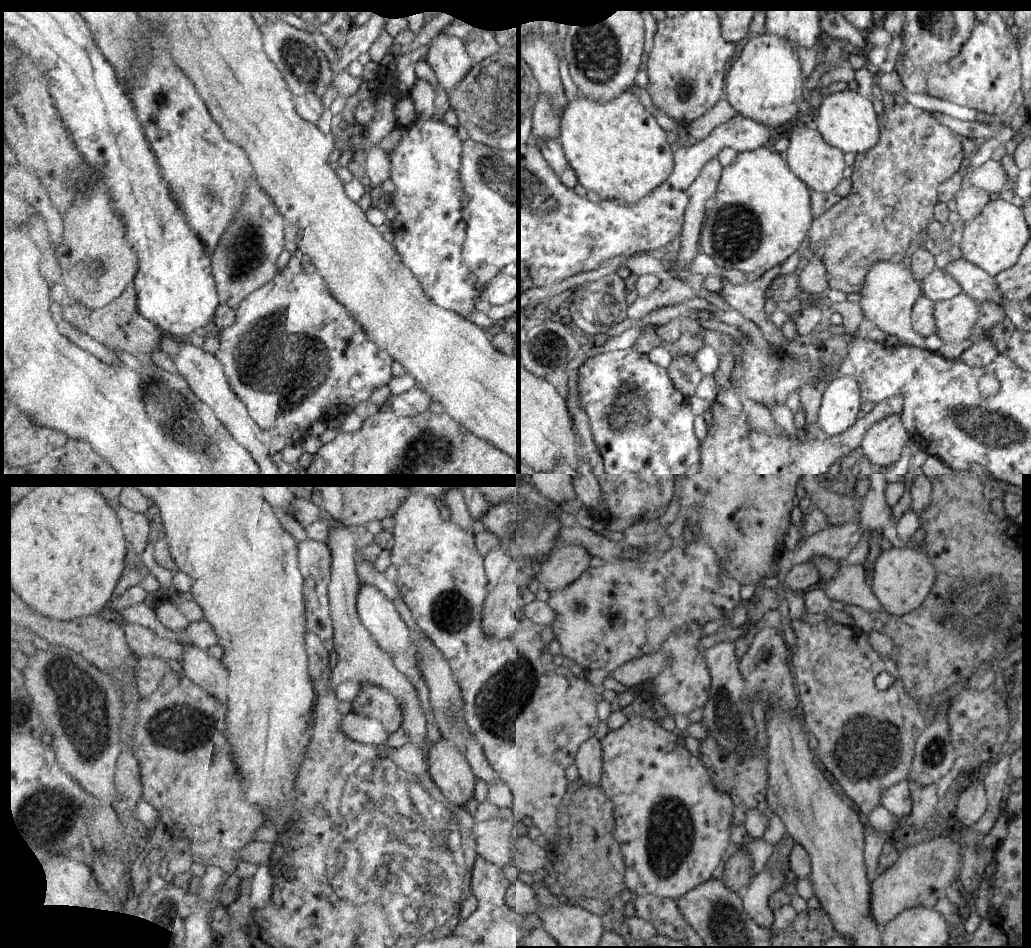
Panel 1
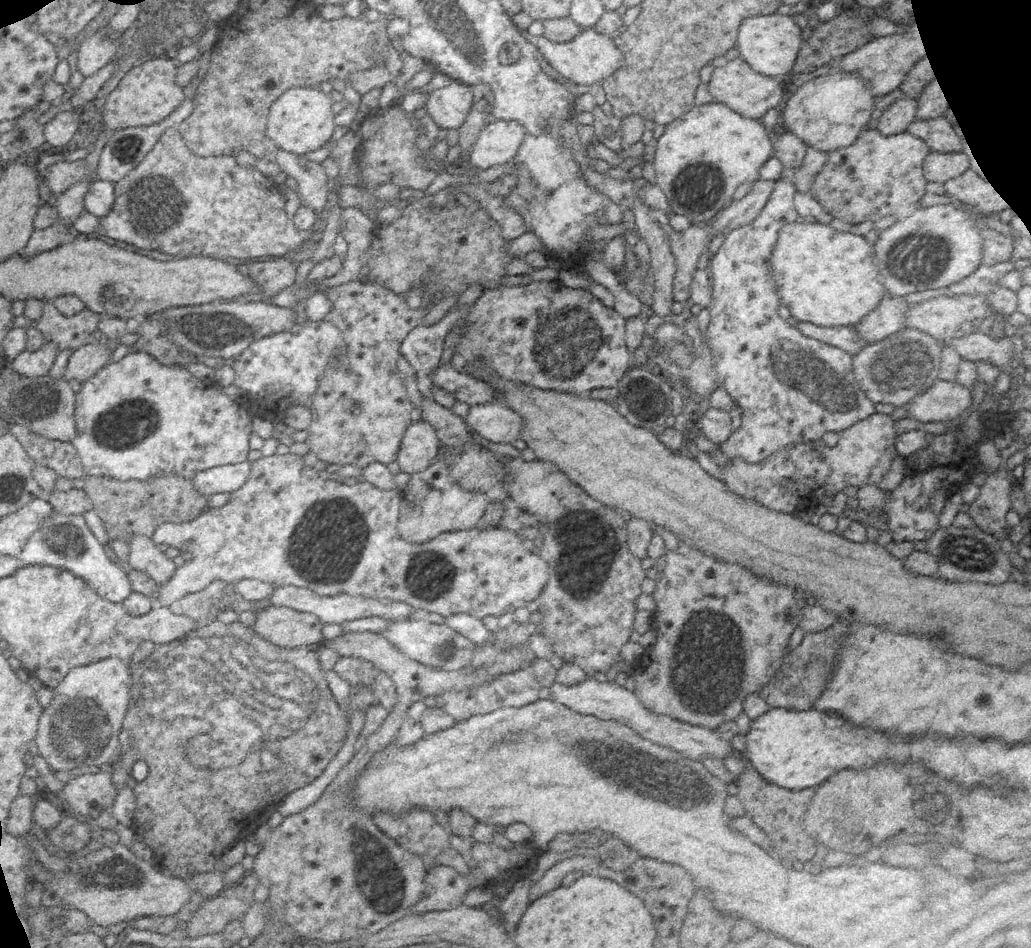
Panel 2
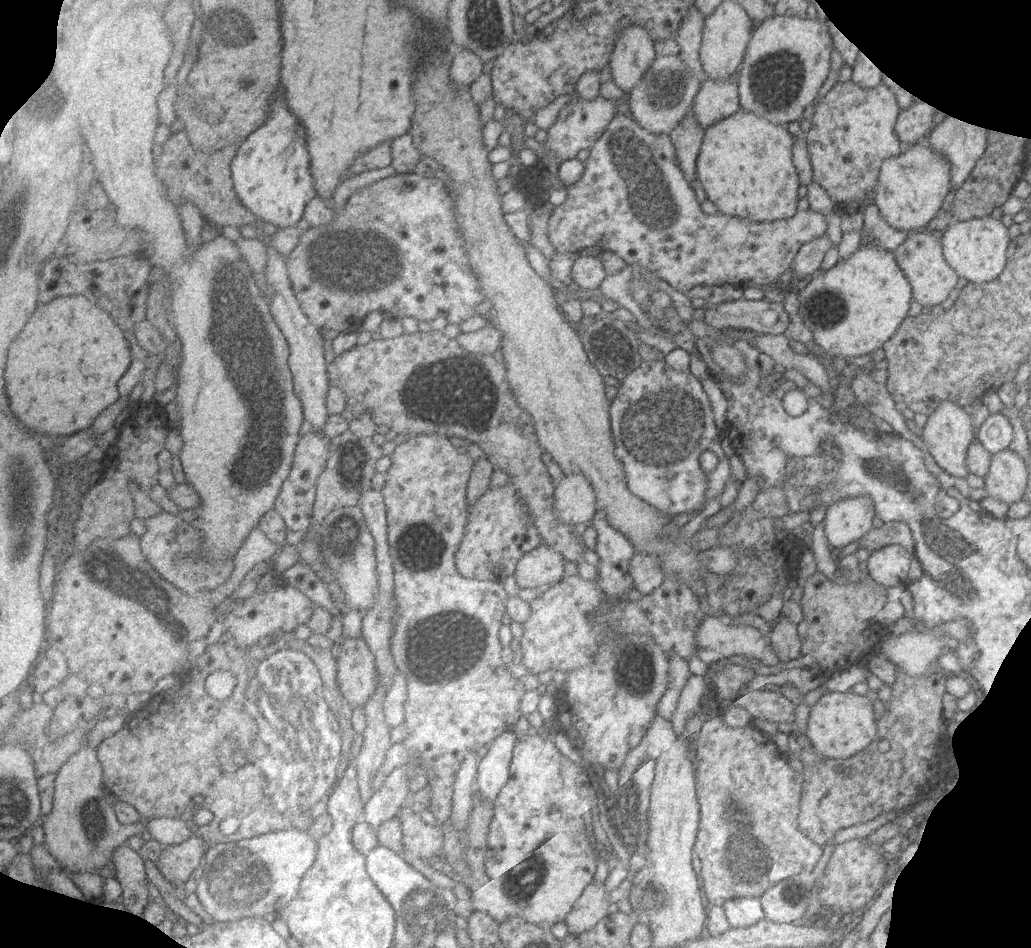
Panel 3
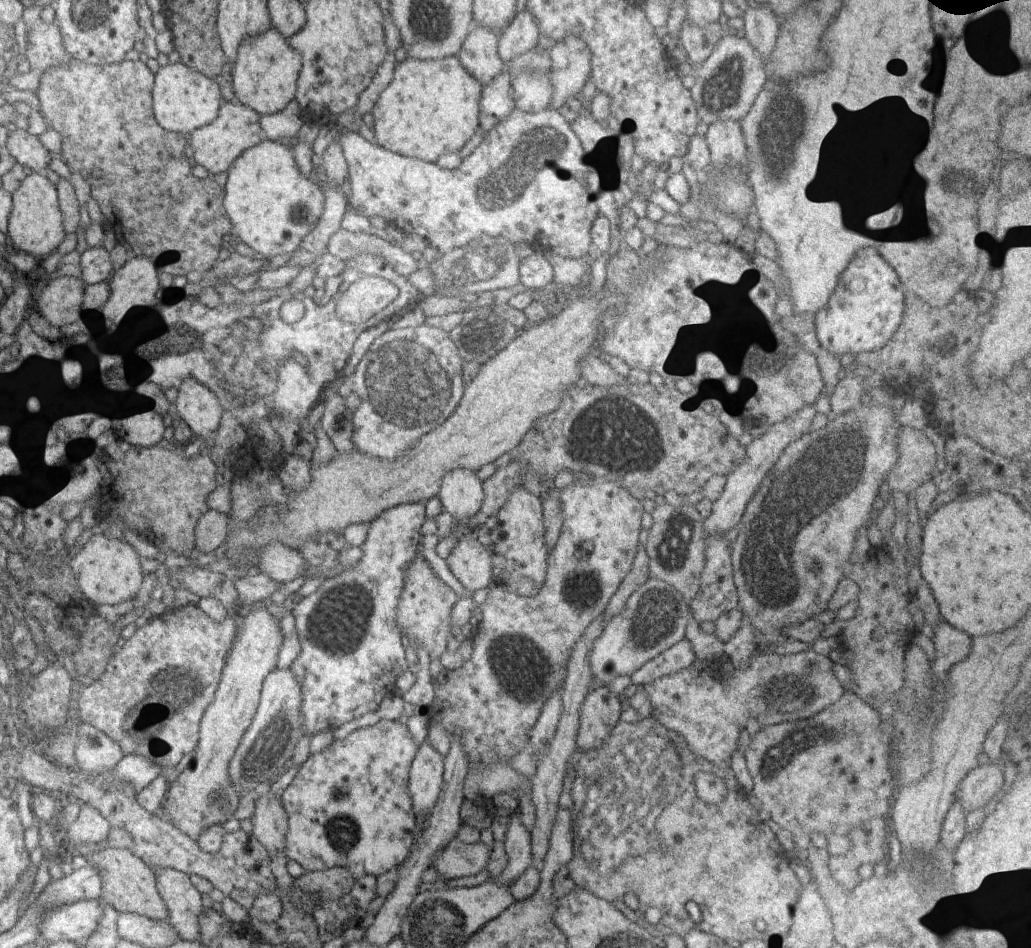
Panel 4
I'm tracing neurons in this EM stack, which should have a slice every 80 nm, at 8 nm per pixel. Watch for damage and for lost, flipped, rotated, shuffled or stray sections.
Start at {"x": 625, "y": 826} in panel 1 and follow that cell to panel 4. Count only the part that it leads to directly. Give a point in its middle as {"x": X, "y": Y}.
{"x": 349, "y": 806}

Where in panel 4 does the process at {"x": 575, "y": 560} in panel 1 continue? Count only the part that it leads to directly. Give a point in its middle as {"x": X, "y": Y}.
{"x": 469, "y": 562}

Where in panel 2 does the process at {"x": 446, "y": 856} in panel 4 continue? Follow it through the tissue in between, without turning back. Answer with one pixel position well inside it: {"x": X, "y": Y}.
{"x": 143, "y": 555}

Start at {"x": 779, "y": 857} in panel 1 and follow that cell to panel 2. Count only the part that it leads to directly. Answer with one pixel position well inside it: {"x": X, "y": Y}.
{"x": 31, "y": 363}

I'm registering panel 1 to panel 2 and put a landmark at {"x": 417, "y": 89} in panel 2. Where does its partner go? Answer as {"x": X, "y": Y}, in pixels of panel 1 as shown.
{"x": 914, "y": 471}

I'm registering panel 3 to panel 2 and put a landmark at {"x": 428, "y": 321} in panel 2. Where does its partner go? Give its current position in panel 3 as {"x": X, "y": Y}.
{"x": 671, "y": 567}

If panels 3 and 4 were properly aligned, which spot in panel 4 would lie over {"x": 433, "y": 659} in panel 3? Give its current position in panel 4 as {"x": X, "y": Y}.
{"x": 527, "y": 687}

